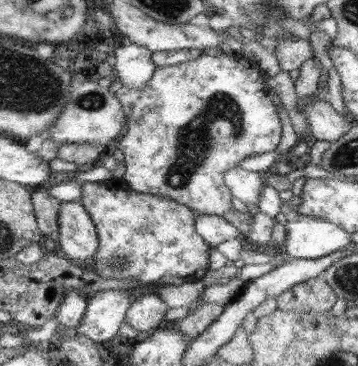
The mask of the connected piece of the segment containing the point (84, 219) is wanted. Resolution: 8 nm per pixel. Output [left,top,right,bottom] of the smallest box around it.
[59,201,99,265]

